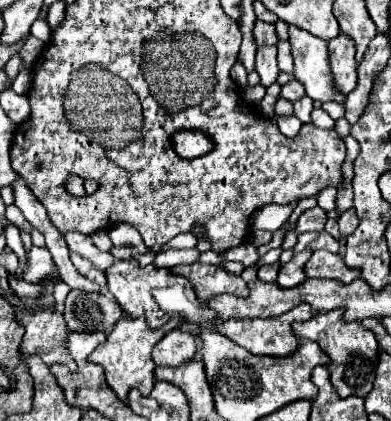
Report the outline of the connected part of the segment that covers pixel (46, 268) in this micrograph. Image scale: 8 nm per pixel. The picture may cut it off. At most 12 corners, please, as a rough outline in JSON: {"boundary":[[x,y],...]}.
{"boundary":[[46,247],[28,251],[22,279],[40,283],[52,277],[54,261]]}

